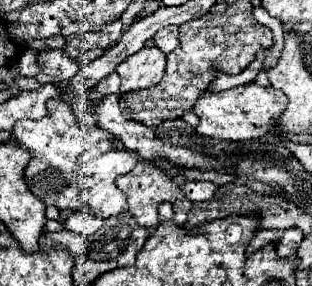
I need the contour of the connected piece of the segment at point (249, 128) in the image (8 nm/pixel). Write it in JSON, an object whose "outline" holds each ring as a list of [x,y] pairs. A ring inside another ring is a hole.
{"outline":[[[246,84],[246,86],[236,86],[224,92],[204,92],[198,102],[194,104],[194,114],[200,118],[196,132],[208,138],[220,138],[220,140],[252,140],[260,138],[262,134],[268,134],[272,126],[280,120],[282,112],[286,110],[288,98],[280,90],[262,88],[258,84]]]}

